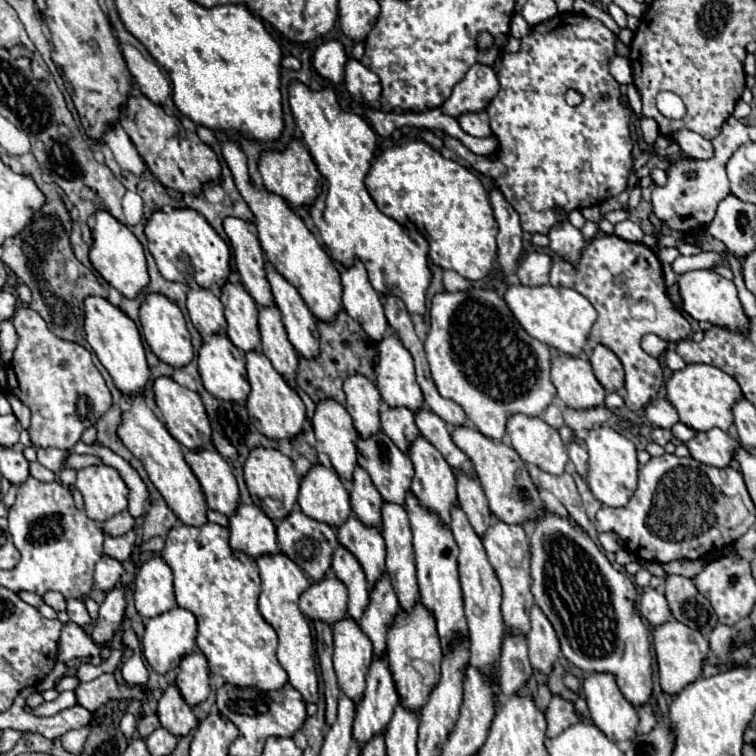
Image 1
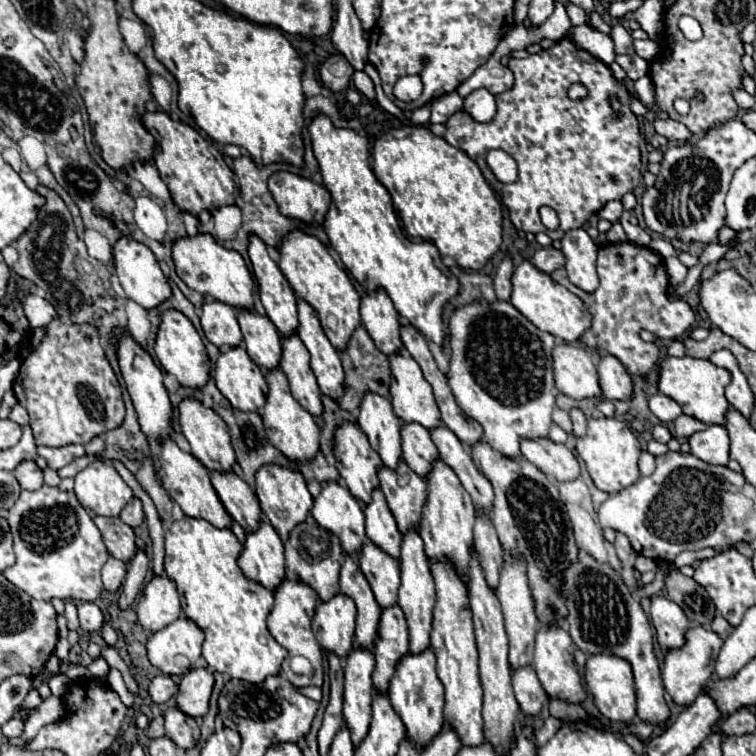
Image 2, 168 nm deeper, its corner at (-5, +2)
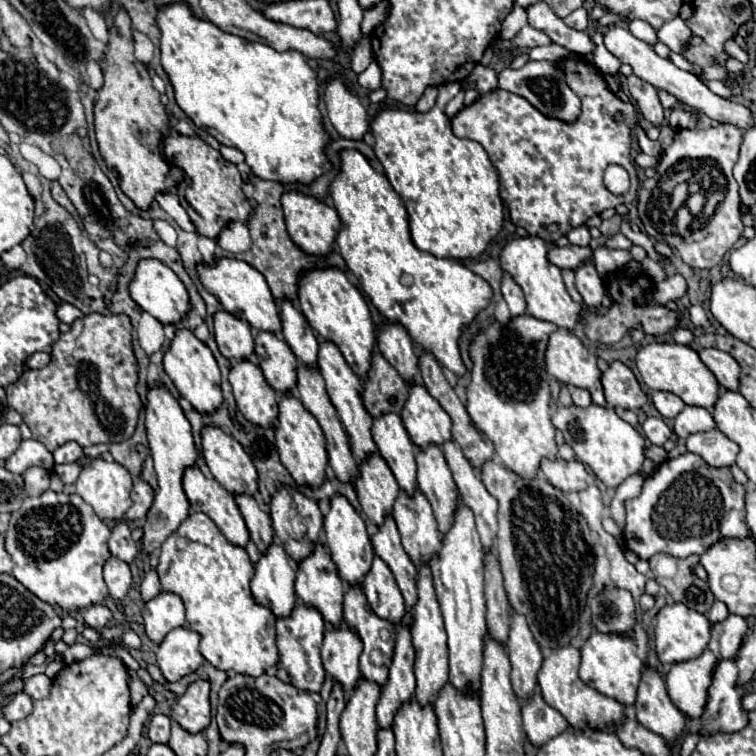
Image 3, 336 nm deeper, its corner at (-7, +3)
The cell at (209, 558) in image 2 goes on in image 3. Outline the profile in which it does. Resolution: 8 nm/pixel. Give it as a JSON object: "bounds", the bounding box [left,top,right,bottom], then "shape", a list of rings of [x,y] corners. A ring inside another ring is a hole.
{"bounds":[158,513,280,677],"shape":[[[190,513],[180,527],[164,541],[160,547],[158,559],[158,575],[164,591],[172,591],[182,597],[186,605],[186,621],[190,629],[202,635],[200,653],[206,661],[210,661],[220,671],[236,671],[250,677],[260,677],[270,667],[274,667],[280,659],[276,647],[276,633],[274,633],[274,613],[256,603],[250,591],[250,577],[252,577],[252,561],[244,547],[230,543],[216,523],[204,513]]]}

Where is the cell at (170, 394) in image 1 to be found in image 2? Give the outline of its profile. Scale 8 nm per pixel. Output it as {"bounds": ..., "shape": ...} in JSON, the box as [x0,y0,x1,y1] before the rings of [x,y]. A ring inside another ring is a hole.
{"bounds":[178,400,236,472],"shape":[[[182,400],[178,408],[180,408],[182,434],[190,442],[192,454],[212,472],[232,472],[236,464],[236,454],[234,454],[230,434],[228,434],[224,420],[214,410],[202,406],[198,400]]]}

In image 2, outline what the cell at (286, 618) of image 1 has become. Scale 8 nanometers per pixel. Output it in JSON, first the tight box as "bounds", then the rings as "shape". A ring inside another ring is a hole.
{"bounds":[268,578,324,686],"shape":[[[284,578],[284,582],[278,586],[276,592],[278,594],[274,594],[274,610],[268,616],[268,630],[276,638],[276,642],[288,650],[288,658],[282,662],[282,674],[294,686],[322,686],[322,674],[324,674],[322,648],[316,642],[312,628],[310,628],[310,618],[314,616],[314,606],[318,606],[318,594],[310,586],[306,586],[298,580],[290,580],[290,578]],[[296,654],[310,660],[310,664],[314,668],[312,676],[298,676],[290,670],[290,658]]]}

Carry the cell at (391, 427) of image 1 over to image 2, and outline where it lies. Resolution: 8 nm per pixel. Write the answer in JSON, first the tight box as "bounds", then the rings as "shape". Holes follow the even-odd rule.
{"bounds":[402,424,438,480],"shape":[[[404,424],[402,426],[402,450],[404,462],[426,480],[430,474],[430,466],[438,460],[438,450],[430,438],[430,432],[420,424]]]}

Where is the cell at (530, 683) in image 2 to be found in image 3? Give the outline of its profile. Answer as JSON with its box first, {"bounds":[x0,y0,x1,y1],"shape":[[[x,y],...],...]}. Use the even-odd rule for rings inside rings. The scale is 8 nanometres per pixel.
{"bounds":[522,693,568,747],"shape":[[[532,693],[522,701],[522,719],[524,731],[536,747],[556,737],[556,733],[568,729],[568,721],[556,709],[552,709],[540,693]]]}

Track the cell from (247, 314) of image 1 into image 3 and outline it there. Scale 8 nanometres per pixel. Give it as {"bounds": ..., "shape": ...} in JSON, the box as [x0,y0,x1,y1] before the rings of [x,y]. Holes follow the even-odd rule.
{"bounds":[254,331,298,393],"shape":[[[260,331],[254,341],[254,353],[268,385],[278,393],[292,391],[292,381],[296,381],[298,359],[288,347],[288,343],[270,331]]]}

